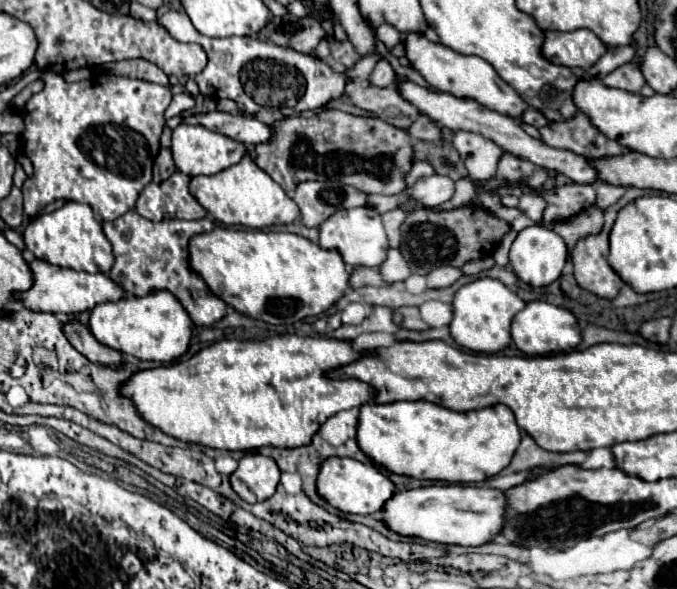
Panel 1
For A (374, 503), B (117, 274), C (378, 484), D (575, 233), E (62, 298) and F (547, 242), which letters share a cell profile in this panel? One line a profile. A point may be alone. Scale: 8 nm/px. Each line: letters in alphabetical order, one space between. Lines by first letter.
A C
B
D
E
F

